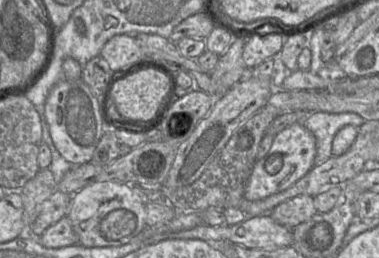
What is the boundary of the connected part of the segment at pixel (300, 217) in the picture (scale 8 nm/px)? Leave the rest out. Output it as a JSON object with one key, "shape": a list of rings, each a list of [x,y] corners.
{"shape":[[[299,195],[276,206],[270,216],[279,224],[292,229],[308,221],[317,213],[314,198],[310,195]]]}

